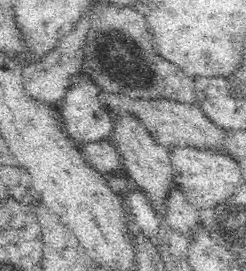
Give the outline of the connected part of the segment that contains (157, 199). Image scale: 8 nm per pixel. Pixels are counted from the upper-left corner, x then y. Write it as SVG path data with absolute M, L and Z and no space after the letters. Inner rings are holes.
M137 117L131 121L114 122L110 142L116 146L120 154L123 174L131 184L141 188L157 216L164 218L164 201L168 197L168 189L176 185L170 150L160 145Z

